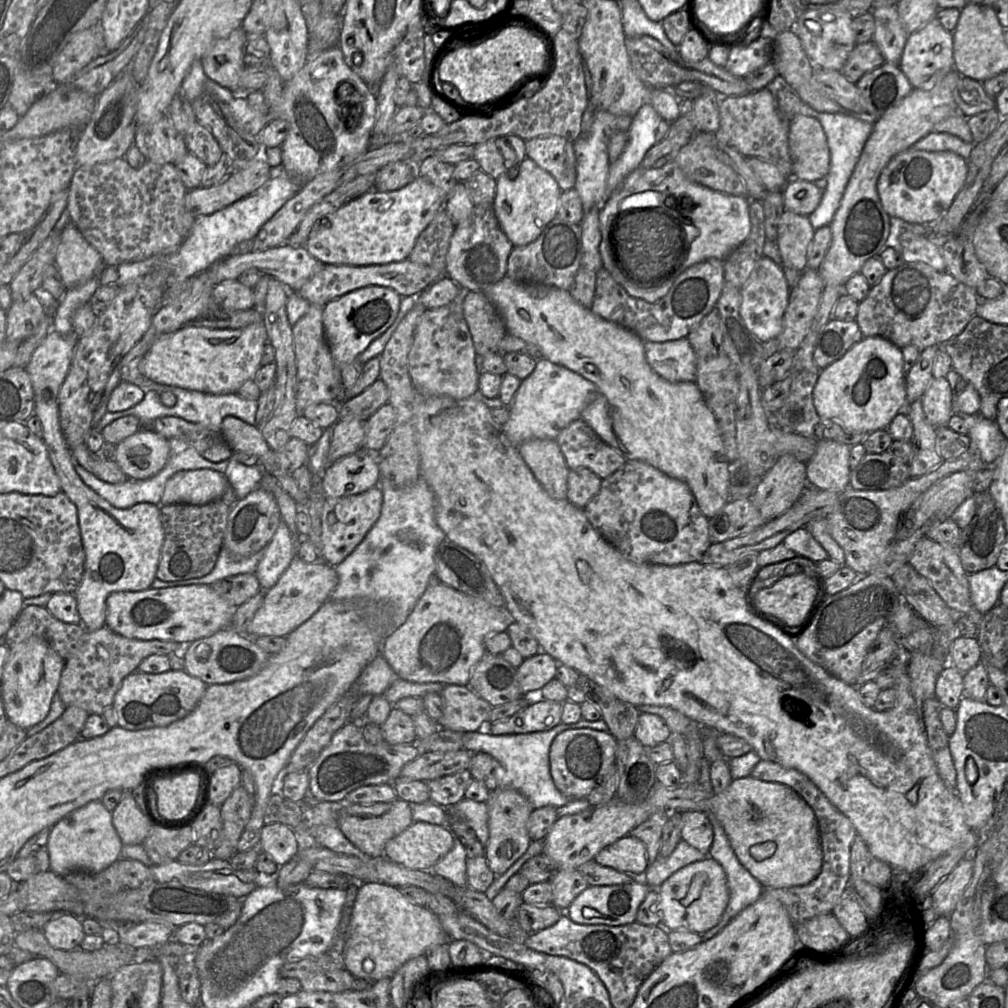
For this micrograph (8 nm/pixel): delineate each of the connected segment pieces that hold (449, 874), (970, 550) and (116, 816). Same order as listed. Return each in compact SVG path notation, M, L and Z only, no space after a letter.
M454 835L452 849L431 870L434 874L444 877L458 887L466 887L466 861L465 846Z
M989 492L974 493L973 497L977 506L975 515L968 526L961 531L960 557L962 566L968 574L996 566L1007 535L1002 515Z
M123 790L119 804L112 811L112 822L123 845L142 844L152 828L133 798L132 790Z

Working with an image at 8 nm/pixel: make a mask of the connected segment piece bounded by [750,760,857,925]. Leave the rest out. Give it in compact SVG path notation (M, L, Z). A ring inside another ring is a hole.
M760 760L751 771L750 776L762 781L786 785L802 797L813 810L817 819L823 852L821 871L810 883L788 888L764 888L763 895L771 895L779 900L787 910L794 925L820 914L832 913L834 906L848 887L848 880L850 878L850 850L857 834L853 824L806 775L796 769L786 768L771 761Z

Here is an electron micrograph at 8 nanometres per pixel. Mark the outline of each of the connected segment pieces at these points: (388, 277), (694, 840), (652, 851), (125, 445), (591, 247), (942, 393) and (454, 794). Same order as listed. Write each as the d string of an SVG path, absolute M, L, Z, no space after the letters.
M406 259L384 265L353 266L323 264L321 268L296 292L310 305L325 306L329 301L348 292L370 285L389 287L400 296L418 295L441 277L445 272Z
M684 811L681 813L681 839L708 855L713 842L713 826L707 813Z
M668 811L655 812L629 833L629 835L640 839L644 843L647 851L648 865L654 863L659 858L660 839L670 813Z
M141 427L136 433L116 445L115 462L130 479L148 479L159 473L170 454L169 440L150 428Z
M593 207L584 214L581 228L581 267L597 273L602 267L599 251L601 232L599 227L600 207Z
M946 377L934 378L921 397L923 411L934 427L947 426L952 413L952 391Z
M464 769L452 775L428 781L430 801L445 809L452 807L464 798L471 780L469 769Z

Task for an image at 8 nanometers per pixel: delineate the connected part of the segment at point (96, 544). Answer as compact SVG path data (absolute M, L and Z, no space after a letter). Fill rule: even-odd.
M54 399L36 401L34 414L43 428L43 441L58 475L61 488L78 510L81 538L85 550L82 581L74 595L78 603L81 624L87 631L106 625L108 596L116 591L140 591L151 587L165 538L160 505L141 502L130 508L117 508L87 486L75 469L71 450L59 422L59 405Z

